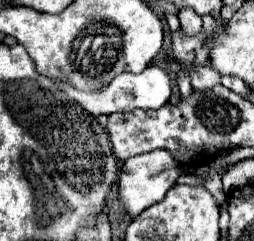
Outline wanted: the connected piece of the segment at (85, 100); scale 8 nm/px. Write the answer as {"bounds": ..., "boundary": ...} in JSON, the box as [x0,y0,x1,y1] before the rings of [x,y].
{"bounds":[54,66,170,116],"boundary":[[[148,66],[144,72],[140,74],[132,74],[132,72],[122,72],[120,76],[116,76],[108,86],[104,86],[98,92],[84,92],[78,90],[76,86],[62,82],[62,80],[54,80],[58,90],[62,90],[68,98],[76,100],[88,114],[92,116],[100,116],[100,114],[112,114],[112,112],[130,112],[136,108],[142,110],[150,110],[150,108],[160,108],[168,102],[170,98],[170,82],[168,82],[168,74],[158,68],[158,66]]]}

